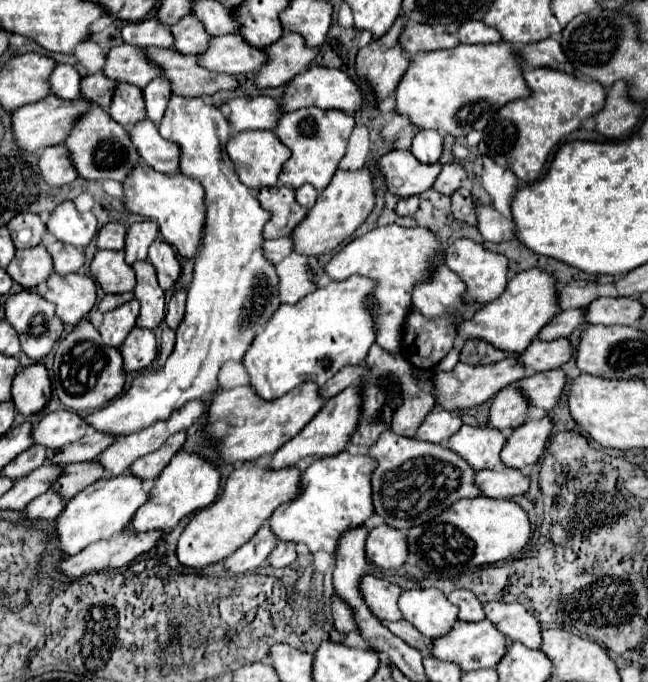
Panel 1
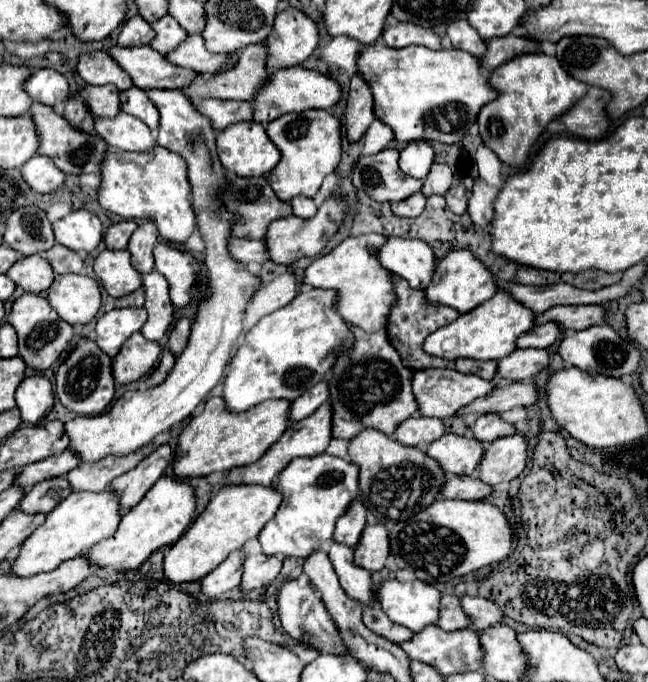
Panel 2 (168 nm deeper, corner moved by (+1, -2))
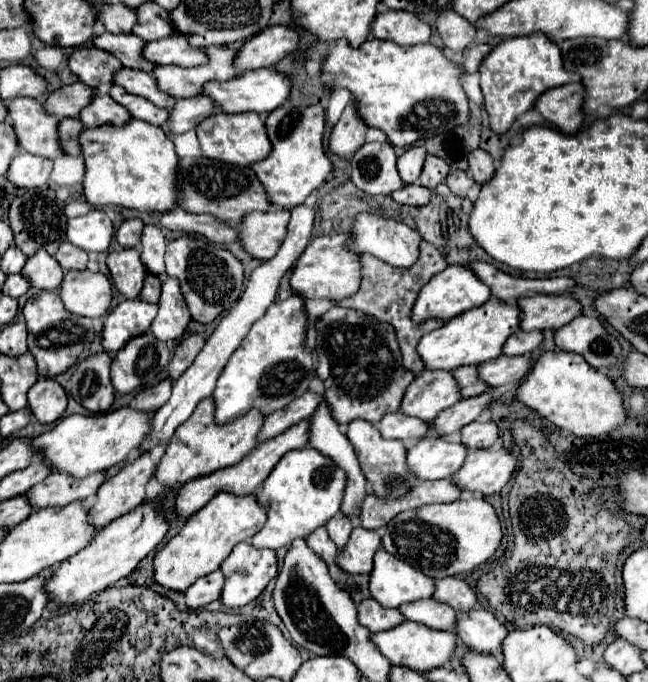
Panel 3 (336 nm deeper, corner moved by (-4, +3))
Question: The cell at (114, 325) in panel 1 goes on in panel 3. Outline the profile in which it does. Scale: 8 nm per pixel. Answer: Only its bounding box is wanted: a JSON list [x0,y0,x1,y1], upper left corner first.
[102,299,158,355]

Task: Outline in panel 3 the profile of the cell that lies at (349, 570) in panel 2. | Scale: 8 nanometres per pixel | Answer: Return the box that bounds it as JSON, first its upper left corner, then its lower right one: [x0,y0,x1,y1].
[326,513,354,547]

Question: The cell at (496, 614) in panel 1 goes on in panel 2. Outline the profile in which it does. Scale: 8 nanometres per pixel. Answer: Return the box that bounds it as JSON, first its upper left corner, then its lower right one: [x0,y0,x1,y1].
[461,596,503,630]

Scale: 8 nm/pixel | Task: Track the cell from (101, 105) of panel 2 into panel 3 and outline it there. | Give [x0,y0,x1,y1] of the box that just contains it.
[44,83,92,119]

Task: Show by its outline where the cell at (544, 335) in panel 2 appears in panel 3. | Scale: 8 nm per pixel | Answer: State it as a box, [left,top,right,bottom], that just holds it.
[502,331,544,357]

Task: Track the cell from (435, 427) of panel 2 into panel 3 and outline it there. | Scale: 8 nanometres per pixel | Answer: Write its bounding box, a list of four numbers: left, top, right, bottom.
[376,413,428,443]

